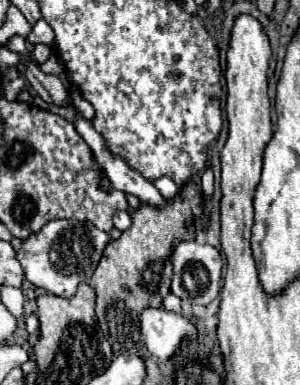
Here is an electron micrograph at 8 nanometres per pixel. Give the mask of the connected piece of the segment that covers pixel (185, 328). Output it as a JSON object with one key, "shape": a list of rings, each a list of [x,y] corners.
{"shape":[[[143,309],[141,335],[147,351],[167,361],[185,337],[195,337],[195,327],[183,315],[165,309]]]}

